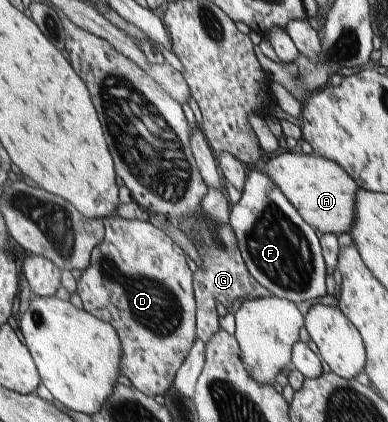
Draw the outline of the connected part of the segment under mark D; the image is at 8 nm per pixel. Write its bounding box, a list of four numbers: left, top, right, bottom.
[77,217,197,397]

